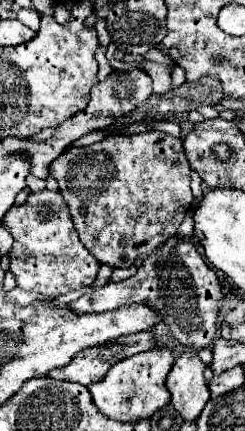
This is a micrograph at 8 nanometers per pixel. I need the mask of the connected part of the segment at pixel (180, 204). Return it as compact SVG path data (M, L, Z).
M163 132L109 136L83 148L69 146L47 170L59 184L79 240L101 264L113 268L129 268L135 258L145 258L167 242L193 200L183 142Z

